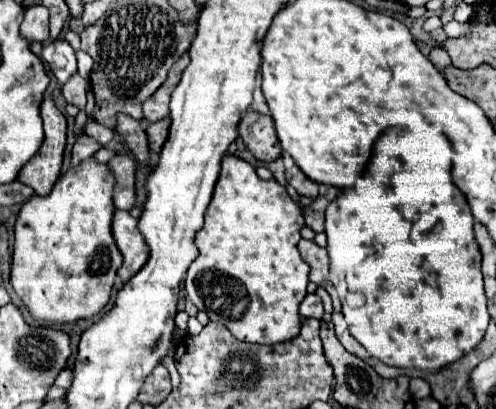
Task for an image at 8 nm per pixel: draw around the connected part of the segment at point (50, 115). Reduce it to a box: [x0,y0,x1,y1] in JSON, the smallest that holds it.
[19,98,67,196]

